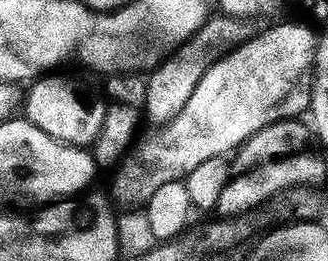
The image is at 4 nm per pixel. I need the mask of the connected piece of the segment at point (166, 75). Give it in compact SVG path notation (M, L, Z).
M214 17L206 22L188 42L182 43L164 61L154 65L146 81L144 117L150 118L153 124L164 123L167 118L165 106L180 108L189 99L191 92L195 92L195 84L199 78L205 75L207 68L211 68L230 50L240 46L246 40L245 26L246 23L239 18Z

